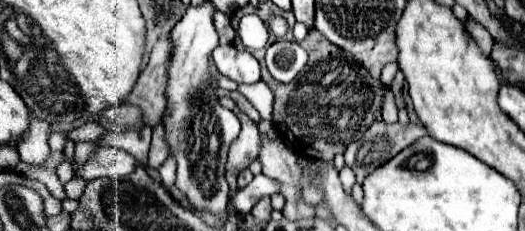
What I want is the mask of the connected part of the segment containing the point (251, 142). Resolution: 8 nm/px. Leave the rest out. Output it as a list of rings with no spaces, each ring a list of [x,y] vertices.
[[[220,97],[220,103],[224,107],[228,107],[242,123],[242,133],[240,137],[230,145],[230,153],[228,153],[228,163],[226,163],[226,175],[228,175],[228,183],[232,187],[232,193],[238,189],[236,185],[236,177],[238,173],[242,171],[242,167],[250,165],[258,153],[260,153],[260,137],[258,137],[258,127],[256,123],[246,115],[242,113],[236,103],[230,99],[230,97]]]

